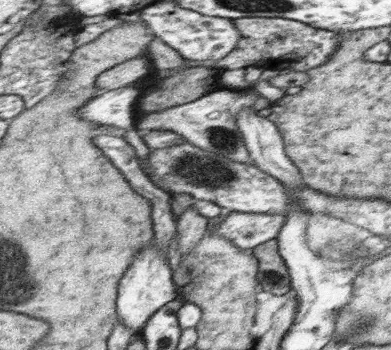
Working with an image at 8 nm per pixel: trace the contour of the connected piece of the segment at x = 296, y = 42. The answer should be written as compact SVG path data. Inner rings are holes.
M238 18L234 27L240 31L236 48L217 61L220 71L246 68L249 65L270 65L274 61L292 61L304 57L316 57L316 65L323 65L335 55L344 37L339 32L315 28L311 25L284 18Z

